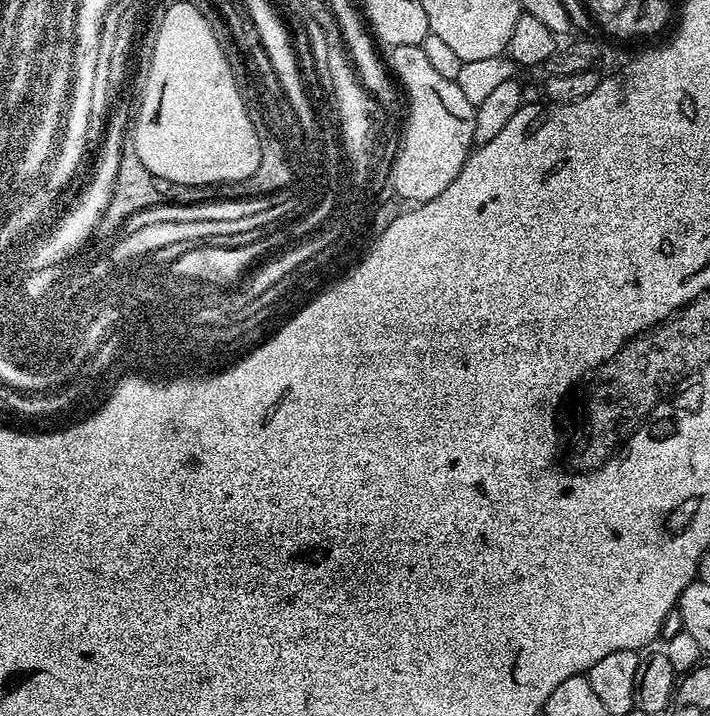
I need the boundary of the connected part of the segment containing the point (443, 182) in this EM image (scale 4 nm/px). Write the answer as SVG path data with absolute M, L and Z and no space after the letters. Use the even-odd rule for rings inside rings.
M419 44L389 47L386 64L406 97L406 119L391 157L397 165L396 186L413 205L424 204L430 198L438 198L473 155L476 109L466 102L466 94L458 90L454 80L442 78L434 70Z

